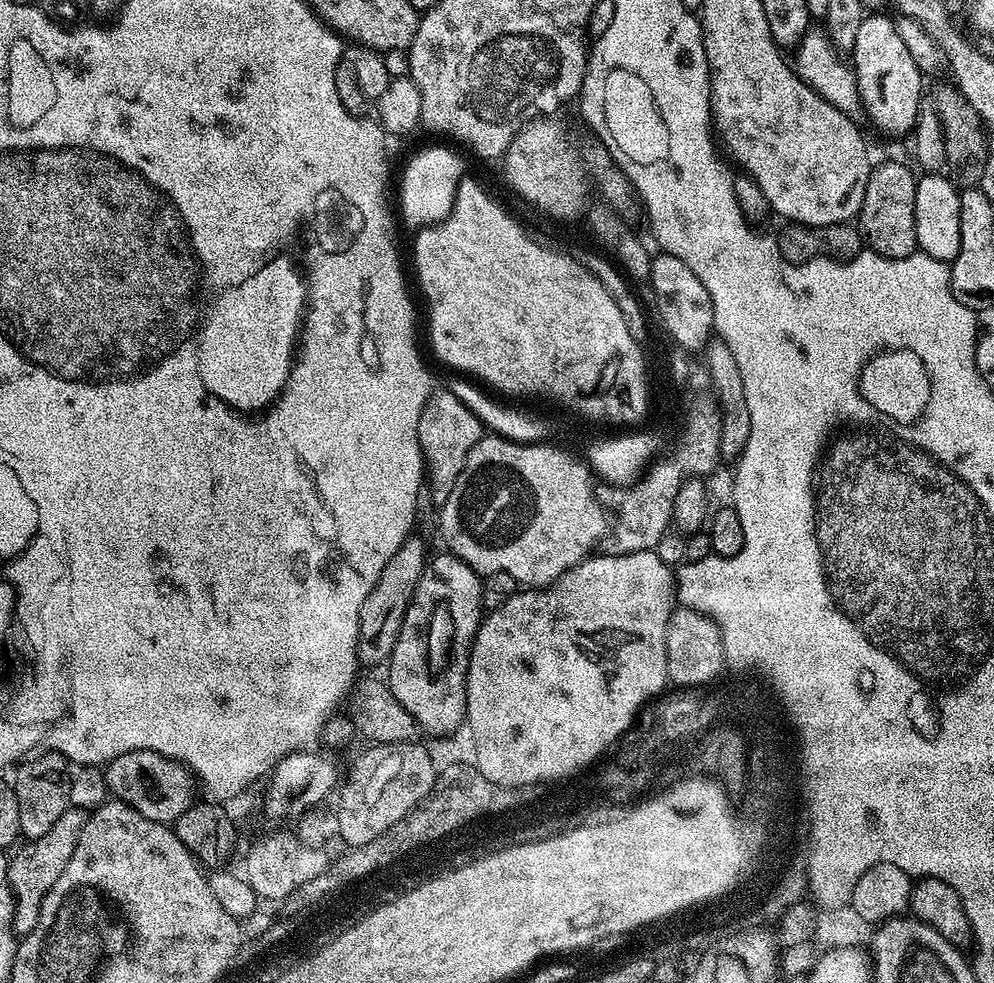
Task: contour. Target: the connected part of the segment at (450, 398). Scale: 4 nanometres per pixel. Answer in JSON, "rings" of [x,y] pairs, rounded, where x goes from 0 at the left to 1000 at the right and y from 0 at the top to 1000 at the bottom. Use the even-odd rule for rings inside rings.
{"rings":[[[436,398],[421,429],[421,450],[429,473],[429,501],[436,505],[440,514],[446,515],[449,507],[453,507],[453,498],[457,498],[457,490],[461,490],[465,474],[469,474],[469,462],[477,458],[484,443],[483,427],[455,399]]]}

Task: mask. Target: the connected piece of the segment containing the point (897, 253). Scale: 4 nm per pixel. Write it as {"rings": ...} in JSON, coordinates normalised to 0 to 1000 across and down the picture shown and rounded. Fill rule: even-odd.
{"rings":[[[893,163],[890,167],[882,166],[871,185],[871,197],[867,201],[863,221],[865,239],[876,255],[883,257],[884,260],[890,260],[892,264],[911,262],[924,255],[920,238],[920,193],[923,182],[923,176],[918,176],[911,168],[904,167],[901,163]]]}

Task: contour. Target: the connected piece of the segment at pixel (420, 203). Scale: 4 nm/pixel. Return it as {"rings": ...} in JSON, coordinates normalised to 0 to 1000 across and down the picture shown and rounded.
{"rings":[[[429,149],[414,158],[402,179],[402,218],[413,234],[447,225],[456,213],[460,191],[467,182],[466,163],[449,149]]]}

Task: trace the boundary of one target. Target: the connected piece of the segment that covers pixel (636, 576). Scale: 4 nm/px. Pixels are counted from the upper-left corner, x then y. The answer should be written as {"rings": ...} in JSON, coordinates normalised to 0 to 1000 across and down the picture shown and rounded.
{"rings":[[[657,560],[640,563],[625,562],[623,564],[617,564],[618,566],[593,565],[591,568],[585,570],[578,578],[574,578],[570,584],[563,587],[558,594],[549,598],[519,600],[523,602],[517,603],[508,614],[501,615],[492,627],[490,624],[490,626],[486,628],[485,634],[479,640],[479,649],[475,652],[471,664],[471,726],[469,729],[469,741],[471,737],[472,743],[475,744],[475,757],[479,760],[477,777],[483,782],[485,788],[488,788],[492,793],[507,793],[507,798],[523,798],[523,793],[543,793],[543,789],[563,789],[563,785],[575,785],[575,781],[579,781],[579,777],[588,777],[588,773],[593,773],[595,769],[600,769],[600,765],[604,765],[604,761],[608,761],[608,757],[612,757],[612,753],[616,753],[616,749],[620,749],[620,745],[637,740],[638,733],[641,731],[645,721],[653,714],[659,713],[661,709],[664,708],[662,706],[668,699],[673,699],[670,641],[678,620],[678,582],[674,574],[672,578],[671,572],[668,571],[662,563],[663,561]]]}

